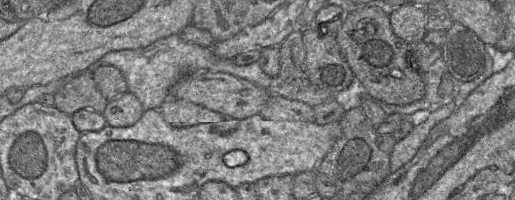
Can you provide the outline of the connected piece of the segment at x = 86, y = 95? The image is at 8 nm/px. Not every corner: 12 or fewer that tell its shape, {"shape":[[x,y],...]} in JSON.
{"shape":[[91,71],[68,79],[54,107],[103,114],[109,102]]}

